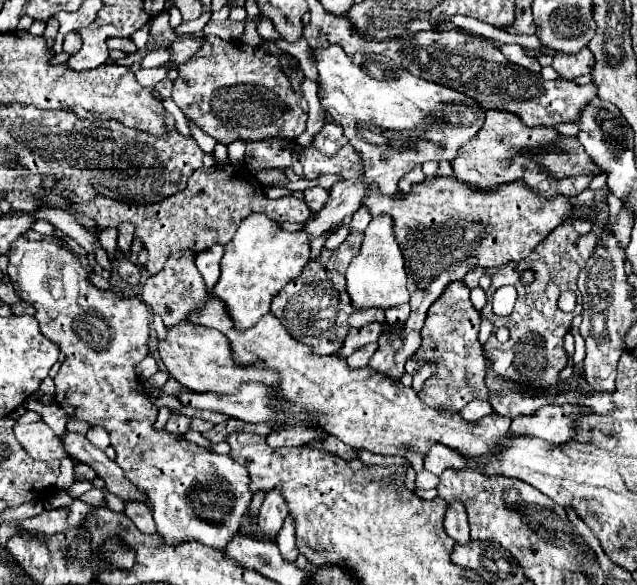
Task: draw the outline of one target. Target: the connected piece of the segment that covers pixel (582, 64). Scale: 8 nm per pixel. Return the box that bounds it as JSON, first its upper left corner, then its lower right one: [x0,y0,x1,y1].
[553,48,593,80]

